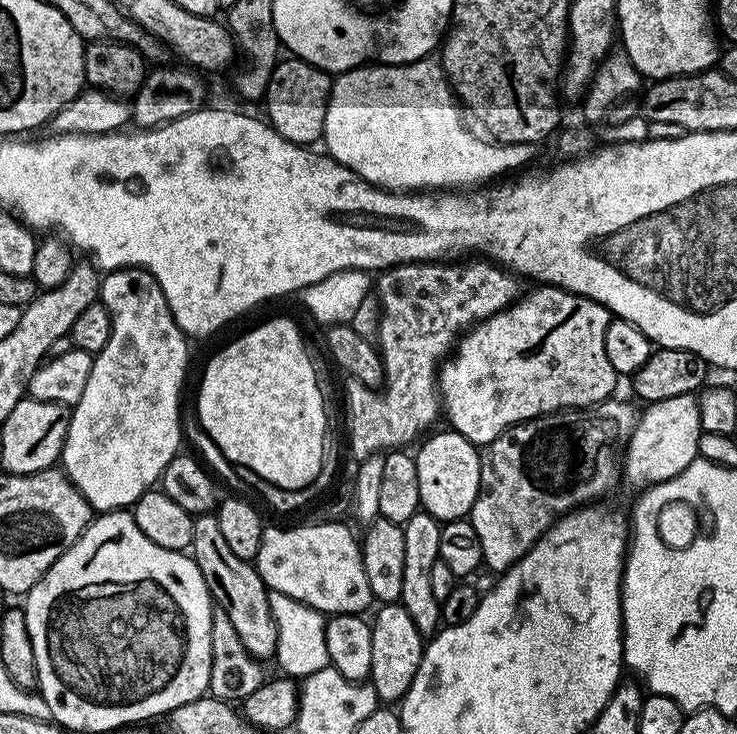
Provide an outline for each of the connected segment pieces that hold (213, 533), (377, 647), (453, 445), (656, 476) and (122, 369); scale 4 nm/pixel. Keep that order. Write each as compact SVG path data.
M205 514L193 519L190 555L195 560L198 570L202 570L202 578L213 601L222 610L226 610L226 618L230 618L234 630L238 630L242 646L246 646L246 650L255 660L271 661L276 655L279 638L278 626L272 617L271 604L268 601L270 590L262 582L255 563L238 558L232 553L222 530L218 530L216 515Z
M399 602L380 604L377 609L376 617L370 620L372 637L368 680L374 686L377 701L388 706L396 706L404 699L406 690L410 690L410 682L414 682L414 674L418 674L418 666L424 657L426 640L420 635L418 626L414 626L414 618L406 614L403 604Z
M445 430L437 436L430 437L421 446L420 452L415 453L415 457L418 466L418 494L423 511L429 512L434 519L441 522L467 517L478 498L480 489L480 452L477 445L471 444L462 434Z
M695 395L666 398L647 405L639 413L634 434L622 453L623 479L639 490L647 490L653 484L661 484L682 474L682 470L698 458L701 431L700 401Z
M115 268L113 272L104 272L100 281L99 303L104 305L108 311L110 326L110 338L102 351L95 353L90 378L86 378L86 390L82 390L82 398L71 409L72 417L66 434L64 449L60 455L59 463L65 476L71 480L73 486L84 495L86 502L97 513L115 512L117 510L128 510L135 505L135 502L143 492L149 491L152 484L163 477L166 466L178 455L180 448L180 387L184 384L184 371L188 368L188 344L185 333L180 331L172 311L168 305L166 294L162 294L162 286L144 268Z

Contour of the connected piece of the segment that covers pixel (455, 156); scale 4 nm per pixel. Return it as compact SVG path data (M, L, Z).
M436 58L416 60L412 64L376 62L371 66L339 73L332 81L324 123L322 144L325 144L323 147L327 155L361 176L367 184L390 192L464 190L469 186L483 185L488 182L483 180L491 176L523 169L523 164L538 151L537 145L492 143L483 135L475 136L460 117L462 108L444 75L443 63L439 59L432 59Z

